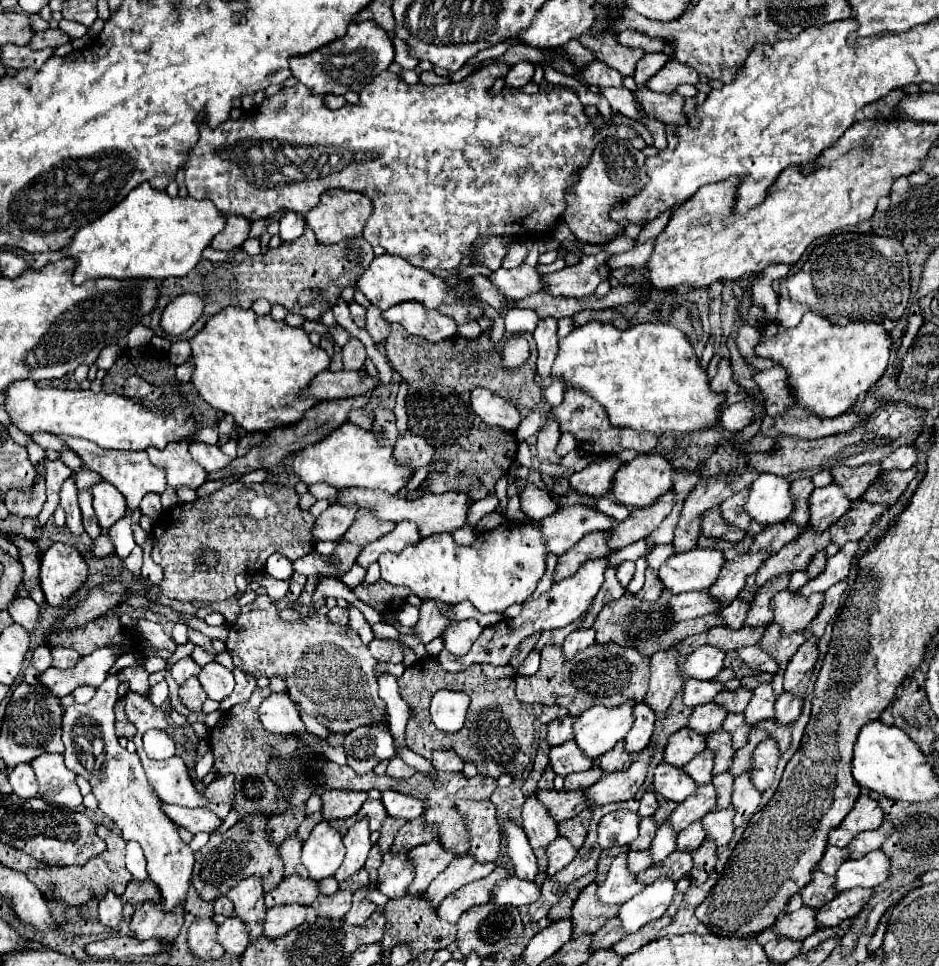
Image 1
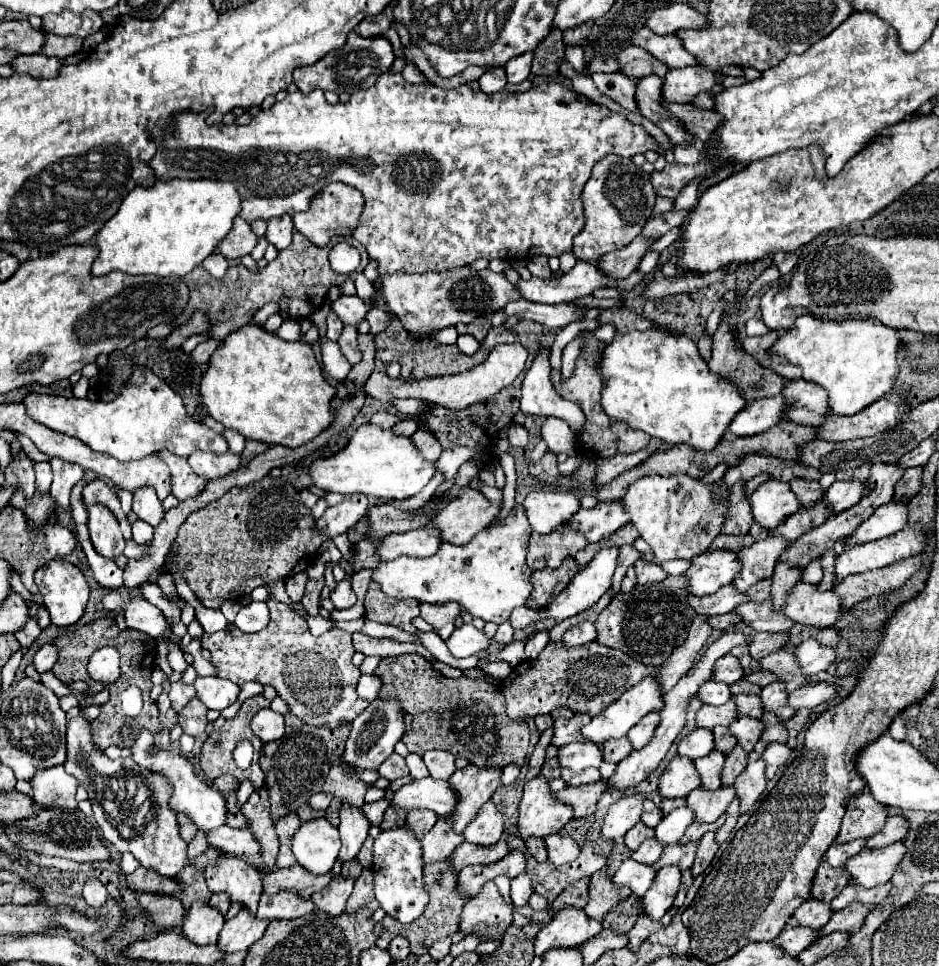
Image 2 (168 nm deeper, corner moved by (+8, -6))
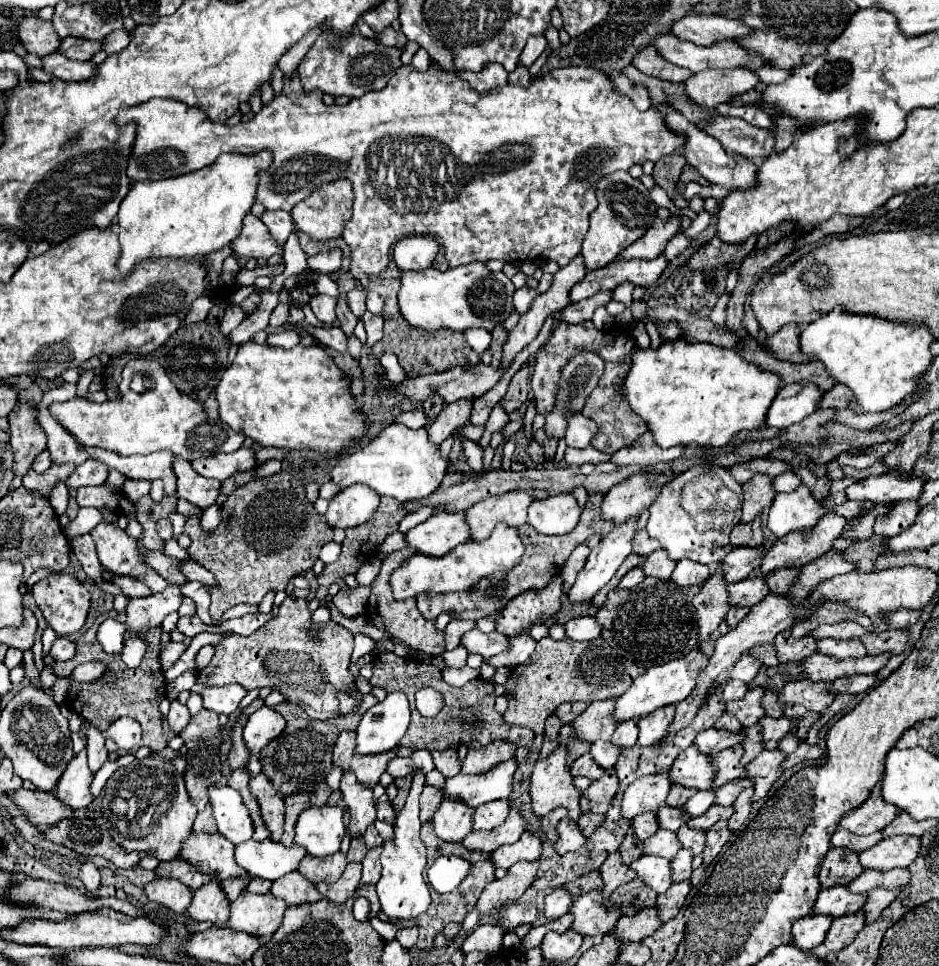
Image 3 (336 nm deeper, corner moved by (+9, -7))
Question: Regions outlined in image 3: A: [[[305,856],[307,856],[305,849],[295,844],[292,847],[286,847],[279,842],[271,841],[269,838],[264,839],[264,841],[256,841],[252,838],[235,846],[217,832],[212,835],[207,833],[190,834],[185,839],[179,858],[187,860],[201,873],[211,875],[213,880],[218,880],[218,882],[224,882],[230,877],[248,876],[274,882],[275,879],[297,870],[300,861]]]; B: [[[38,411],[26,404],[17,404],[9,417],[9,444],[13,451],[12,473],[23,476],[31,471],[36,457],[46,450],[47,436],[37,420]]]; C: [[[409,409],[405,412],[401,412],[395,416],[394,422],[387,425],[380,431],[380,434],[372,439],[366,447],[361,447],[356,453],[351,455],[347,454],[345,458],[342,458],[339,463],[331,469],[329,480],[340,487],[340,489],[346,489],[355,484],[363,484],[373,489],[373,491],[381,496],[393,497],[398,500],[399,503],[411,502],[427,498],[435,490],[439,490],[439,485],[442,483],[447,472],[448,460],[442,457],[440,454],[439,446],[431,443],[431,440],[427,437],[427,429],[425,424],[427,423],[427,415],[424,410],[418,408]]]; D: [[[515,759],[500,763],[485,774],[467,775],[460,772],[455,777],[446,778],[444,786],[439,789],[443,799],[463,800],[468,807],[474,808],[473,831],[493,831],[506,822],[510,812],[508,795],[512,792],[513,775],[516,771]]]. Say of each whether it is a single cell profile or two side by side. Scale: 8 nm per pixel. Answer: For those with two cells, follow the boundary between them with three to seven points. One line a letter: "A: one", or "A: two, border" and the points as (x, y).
A: two, border (235, 846), (235, 861), (249, 875)
B: one
C: two, border (393, 422), (405, 424), (410, 428), (424, 427)
D: two, border (506, 798), (497, 798), (483, 802), (474, 808)

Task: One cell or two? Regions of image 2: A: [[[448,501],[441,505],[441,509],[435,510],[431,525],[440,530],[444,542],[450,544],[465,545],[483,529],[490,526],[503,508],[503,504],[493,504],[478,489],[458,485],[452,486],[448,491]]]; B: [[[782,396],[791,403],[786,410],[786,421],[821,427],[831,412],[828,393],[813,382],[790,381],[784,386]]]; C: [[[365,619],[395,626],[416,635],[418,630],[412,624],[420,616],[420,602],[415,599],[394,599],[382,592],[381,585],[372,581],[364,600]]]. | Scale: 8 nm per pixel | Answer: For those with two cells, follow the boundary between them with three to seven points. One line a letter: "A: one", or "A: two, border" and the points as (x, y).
A: one
B: one
C: one

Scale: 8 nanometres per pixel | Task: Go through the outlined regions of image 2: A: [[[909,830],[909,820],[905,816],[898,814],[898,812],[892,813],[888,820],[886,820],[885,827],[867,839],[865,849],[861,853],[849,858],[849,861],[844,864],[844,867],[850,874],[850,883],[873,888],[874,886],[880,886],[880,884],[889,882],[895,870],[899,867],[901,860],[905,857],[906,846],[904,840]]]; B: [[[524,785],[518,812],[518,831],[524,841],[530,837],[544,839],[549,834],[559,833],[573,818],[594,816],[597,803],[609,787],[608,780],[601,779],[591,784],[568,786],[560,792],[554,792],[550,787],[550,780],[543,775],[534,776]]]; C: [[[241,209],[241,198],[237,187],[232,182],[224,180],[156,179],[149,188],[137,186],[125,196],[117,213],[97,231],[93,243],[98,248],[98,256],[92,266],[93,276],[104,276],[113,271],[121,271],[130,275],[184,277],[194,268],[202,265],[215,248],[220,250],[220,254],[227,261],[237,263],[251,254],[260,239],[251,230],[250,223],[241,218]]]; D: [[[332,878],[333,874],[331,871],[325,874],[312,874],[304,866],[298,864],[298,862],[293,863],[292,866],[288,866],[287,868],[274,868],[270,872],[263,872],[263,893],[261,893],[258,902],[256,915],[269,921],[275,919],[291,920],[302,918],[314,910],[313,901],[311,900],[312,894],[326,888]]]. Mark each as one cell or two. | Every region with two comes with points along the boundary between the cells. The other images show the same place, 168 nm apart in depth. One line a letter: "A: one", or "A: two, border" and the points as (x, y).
A: two, border (903, 841), (897, 840), (878, 848), (865, 847)
B: two, border (556, 792), (555, 795), (572, 808), (574, 817)
C: two, border (239, 215), (234, 219), (232, 226), (220, 241), (218, 247)
D: two, border (263, 893), (271, 894), (280, 889), (294, 889), (303, 897), (310, 899)

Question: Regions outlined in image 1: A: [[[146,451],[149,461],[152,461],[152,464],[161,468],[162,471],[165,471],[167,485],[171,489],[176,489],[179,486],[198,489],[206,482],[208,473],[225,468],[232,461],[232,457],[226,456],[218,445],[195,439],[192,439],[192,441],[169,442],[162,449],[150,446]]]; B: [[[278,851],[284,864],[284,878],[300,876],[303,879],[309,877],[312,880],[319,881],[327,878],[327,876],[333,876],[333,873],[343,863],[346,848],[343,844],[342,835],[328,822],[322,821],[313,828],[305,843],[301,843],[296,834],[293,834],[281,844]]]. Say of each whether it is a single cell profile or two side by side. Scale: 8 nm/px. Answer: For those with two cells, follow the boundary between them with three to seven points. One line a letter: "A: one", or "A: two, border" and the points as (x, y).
A: two, border (190, 441), (187, 447), (189, 454), (207, 473)
B: two, border (302, 843), (299, 858), (308, 876)

